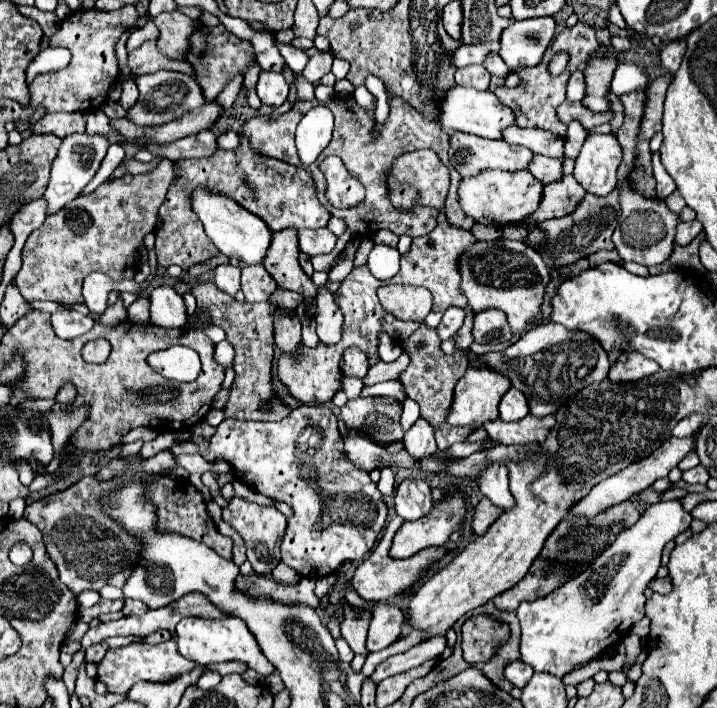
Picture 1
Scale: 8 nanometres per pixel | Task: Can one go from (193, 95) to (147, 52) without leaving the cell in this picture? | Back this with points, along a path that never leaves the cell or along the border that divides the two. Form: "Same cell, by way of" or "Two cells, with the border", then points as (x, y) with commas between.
Two cells, with the border (137, 76), (155, 73), (161, 70), (168, 70), (182, 72), (188, 74), (189, 76), (195, 77)

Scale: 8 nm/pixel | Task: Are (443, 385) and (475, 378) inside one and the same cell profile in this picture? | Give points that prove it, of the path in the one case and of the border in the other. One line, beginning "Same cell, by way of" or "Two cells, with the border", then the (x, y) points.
Two cells, with the border (470, 365), (465, 376), (455, 386), (453, 401), (450, 403), (449, 413), (446, 413), (446, 423), (454, 427), (471, 427), (473, 430)

